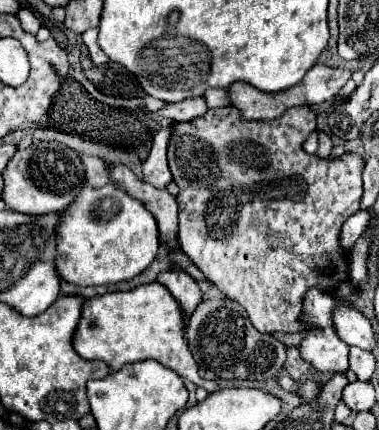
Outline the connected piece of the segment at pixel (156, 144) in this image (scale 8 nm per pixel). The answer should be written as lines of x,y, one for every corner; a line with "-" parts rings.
162,128
162,130
156,132
154,142
152,142
150,156
148,156
148,160
142,164
144,180
150,182
150,184
156,186
156,188
164,188
166,184
172,182
172,174
170,174
170,170
168,170
168,160
166,160
170,134
172,134
172,128

